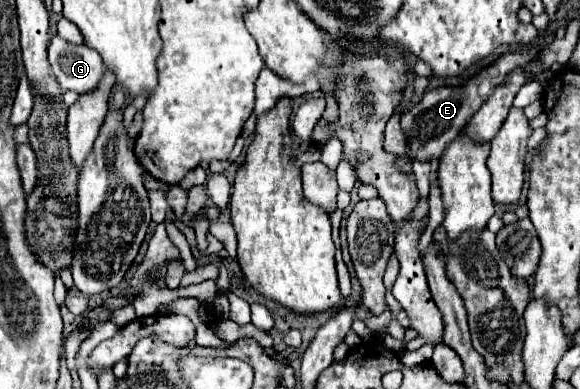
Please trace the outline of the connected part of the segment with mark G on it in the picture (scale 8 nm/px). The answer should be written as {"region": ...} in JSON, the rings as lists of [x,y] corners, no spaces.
{"region":[[[58,34],[48,44],[48,60],[52,72],[64,90],[86,94],[102,80],[106,70],[100,54],[86,44],[72,44]]]}

